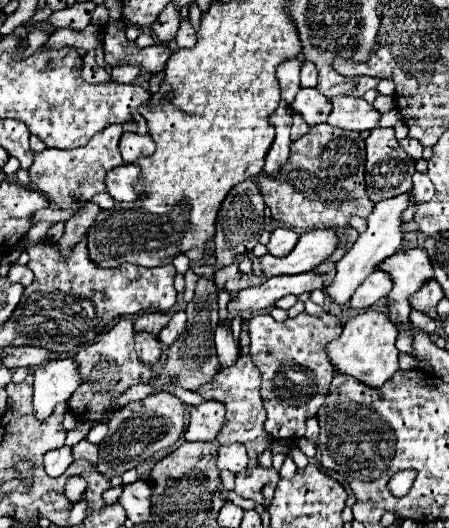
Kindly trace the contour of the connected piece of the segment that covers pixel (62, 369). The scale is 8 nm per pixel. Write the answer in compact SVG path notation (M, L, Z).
M75 358L49 360L37 366L33 382L35 416L39 420L45 420L59 402L67 402L71 398L79 384L81 378Z

